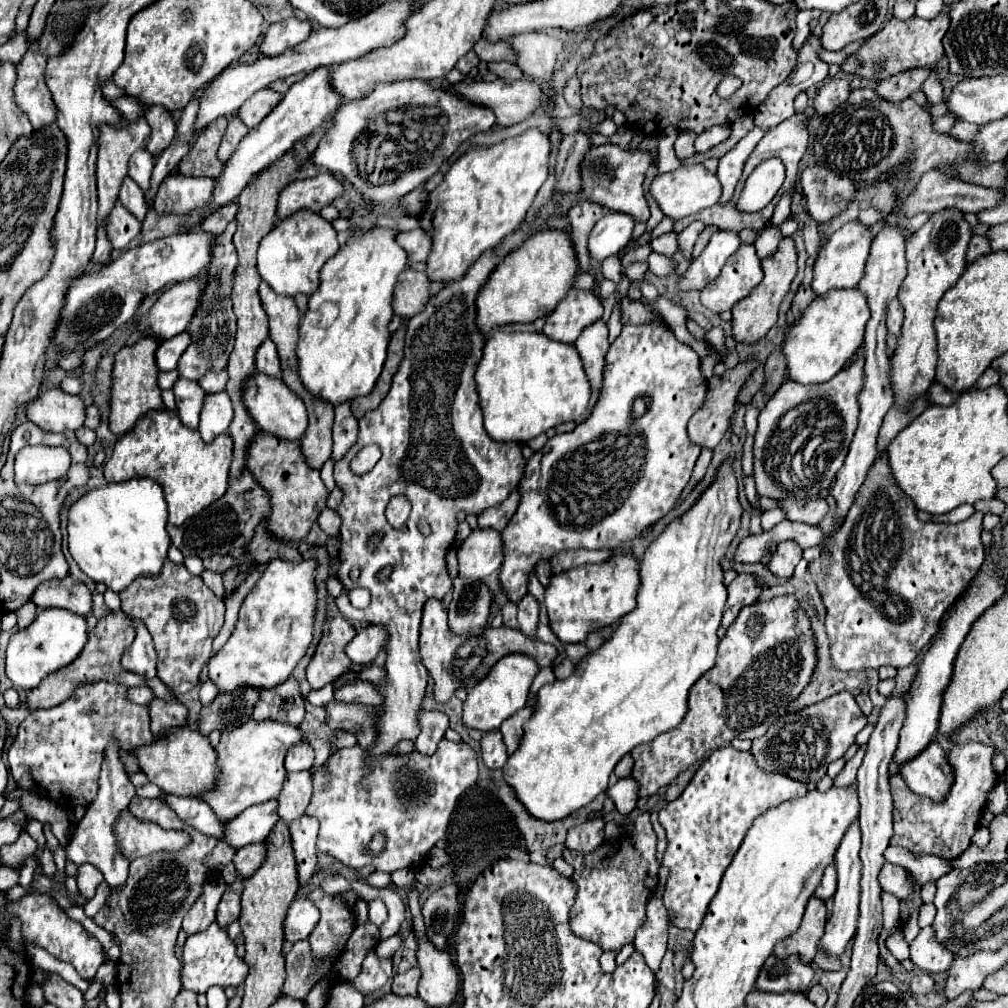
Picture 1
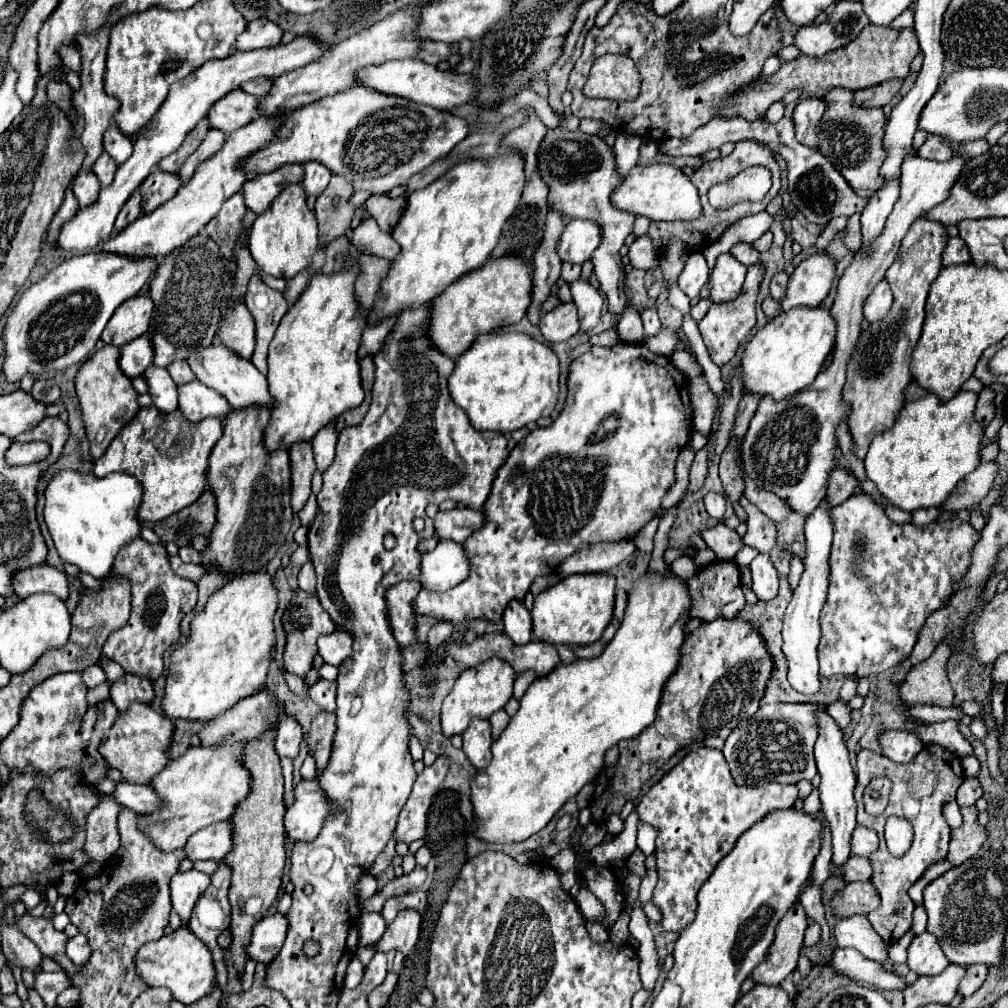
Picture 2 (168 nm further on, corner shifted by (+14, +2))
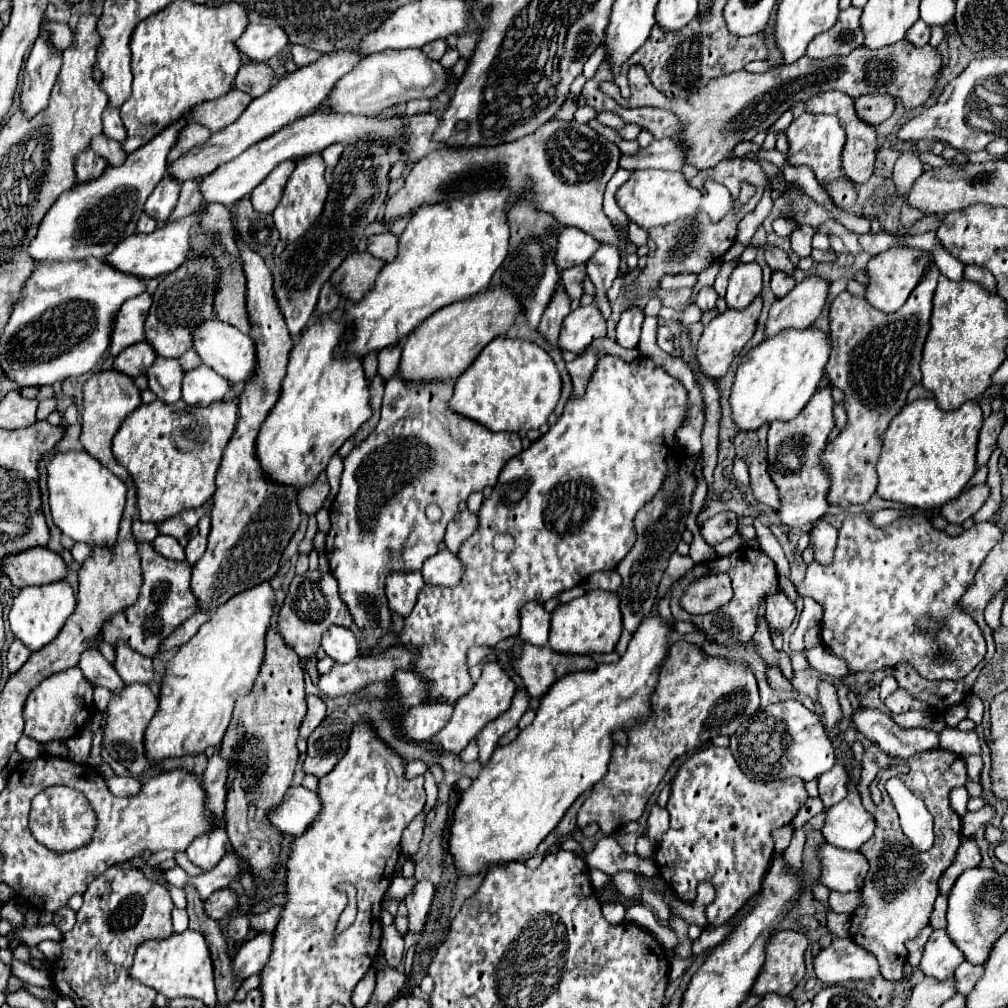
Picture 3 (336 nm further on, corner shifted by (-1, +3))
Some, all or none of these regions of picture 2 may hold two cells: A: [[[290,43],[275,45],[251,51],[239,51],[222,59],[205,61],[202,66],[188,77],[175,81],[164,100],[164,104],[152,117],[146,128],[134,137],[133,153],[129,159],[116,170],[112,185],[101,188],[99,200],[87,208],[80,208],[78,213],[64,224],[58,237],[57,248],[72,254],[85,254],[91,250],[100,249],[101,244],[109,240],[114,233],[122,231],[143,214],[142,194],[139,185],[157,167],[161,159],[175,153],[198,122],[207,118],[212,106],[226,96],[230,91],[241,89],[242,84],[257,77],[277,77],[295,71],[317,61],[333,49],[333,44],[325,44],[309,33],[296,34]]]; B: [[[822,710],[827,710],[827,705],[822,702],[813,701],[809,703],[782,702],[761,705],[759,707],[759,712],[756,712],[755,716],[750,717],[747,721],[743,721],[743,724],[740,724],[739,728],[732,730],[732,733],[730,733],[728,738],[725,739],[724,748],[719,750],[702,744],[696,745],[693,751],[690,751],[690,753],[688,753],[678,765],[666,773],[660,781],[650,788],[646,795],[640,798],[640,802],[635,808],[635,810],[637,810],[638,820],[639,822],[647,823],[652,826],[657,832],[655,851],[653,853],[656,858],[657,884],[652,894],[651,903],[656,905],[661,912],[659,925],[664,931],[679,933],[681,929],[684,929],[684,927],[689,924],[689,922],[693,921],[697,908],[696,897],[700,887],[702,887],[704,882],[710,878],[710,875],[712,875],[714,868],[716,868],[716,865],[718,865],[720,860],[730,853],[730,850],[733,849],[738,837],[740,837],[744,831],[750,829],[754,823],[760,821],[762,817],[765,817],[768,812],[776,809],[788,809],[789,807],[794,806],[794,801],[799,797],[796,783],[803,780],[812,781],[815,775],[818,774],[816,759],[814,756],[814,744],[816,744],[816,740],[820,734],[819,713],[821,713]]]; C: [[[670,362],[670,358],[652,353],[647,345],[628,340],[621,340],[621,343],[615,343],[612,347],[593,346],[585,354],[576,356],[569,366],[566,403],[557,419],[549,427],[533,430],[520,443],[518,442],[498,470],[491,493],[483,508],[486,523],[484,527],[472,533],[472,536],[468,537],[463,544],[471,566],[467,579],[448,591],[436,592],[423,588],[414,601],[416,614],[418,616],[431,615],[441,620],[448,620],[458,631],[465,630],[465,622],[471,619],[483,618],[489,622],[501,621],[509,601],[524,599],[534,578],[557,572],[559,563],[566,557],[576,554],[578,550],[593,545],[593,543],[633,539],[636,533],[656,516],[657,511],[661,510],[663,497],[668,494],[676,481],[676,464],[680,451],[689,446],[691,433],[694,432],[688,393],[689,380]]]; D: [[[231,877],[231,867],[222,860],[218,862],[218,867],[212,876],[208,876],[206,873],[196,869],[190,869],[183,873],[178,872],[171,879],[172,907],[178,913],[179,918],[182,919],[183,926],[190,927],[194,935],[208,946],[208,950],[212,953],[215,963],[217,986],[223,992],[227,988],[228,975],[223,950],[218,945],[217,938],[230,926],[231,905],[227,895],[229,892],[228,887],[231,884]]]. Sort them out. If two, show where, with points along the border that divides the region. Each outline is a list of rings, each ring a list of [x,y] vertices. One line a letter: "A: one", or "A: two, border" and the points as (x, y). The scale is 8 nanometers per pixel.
A: two, border (138, 188), (131, 193), (117, 212), (114, 220), (115, 232)
B: two, border (721, 749), (731, 777), (740, 785), (762, 785), (767, 782), (795, 784)
C: one
D: two, border (211, 876), (209, 884), (199, 895), (191, 910), (187, 925)

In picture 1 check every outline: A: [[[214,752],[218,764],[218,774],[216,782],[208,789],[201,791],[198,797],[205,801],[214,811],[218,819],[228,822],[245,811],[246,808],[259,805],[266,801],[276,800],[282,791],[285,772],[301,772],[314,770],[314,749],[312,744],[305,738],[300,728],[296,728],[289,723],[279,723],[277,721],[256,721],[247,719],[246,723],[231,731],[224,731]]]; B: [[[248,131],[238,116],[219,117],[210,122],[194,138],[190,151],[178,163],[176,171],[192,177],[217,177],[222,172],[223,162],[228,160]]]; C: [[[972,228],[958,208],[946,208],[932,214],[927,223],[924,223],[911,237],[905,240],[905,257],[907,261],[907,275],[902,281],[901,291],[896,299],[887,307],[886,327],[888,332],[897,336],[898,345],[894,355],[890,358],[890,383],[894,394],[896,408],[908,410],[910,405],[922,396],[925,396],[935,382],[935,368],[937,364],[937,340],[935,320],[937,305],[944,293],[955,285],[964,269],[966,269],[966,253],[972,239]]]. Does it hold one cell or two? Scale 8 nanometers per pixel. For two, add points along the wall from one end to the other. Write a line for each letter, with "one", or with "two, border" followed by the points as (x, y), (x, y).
A: two, border (305, 739), (293, 744), (285, 753), (285, 771)
B: two, border (229, 118), (216, 151), (217, 157), (222, 162)
C: two, border (897, 297), (904, 309), (904, 317), (898, 336)

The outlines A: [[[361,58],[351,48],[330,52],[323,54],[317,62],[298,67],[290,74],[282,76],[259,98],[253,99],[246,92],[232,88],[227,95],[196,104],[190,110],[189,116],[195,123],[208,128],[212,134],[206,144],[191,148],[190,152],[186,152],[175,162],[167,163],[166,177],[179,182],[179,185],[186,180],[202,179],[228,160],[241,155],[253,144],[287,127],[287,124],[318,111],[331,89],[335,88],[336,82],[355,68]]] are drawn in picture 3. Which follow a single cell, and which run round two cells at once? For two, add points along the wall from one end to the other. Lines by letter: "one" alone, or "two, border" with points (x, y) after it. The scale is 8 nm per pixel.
A: two, border (254, 99), (226, 127), (212, 133)

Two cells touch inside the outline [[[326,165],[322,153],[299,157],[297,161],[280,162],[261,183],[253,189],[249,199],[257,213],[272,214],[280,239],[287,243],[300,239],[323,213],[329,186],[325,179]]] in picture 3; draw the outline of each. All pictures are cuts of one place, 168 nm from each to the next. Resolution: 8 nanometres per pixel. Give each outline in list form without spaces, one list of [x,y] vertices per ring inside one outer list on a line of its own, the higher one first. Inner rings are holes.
[[[312,153],[309,156],[299,157],[295,168],[288,176],[287,183],[284,185],[283,196],[277,208],[272,213],[275,227],[278,228],[280,239],[287,243],[300,239],[315,223],[316,217],[323,213],[323,207],[329,186],[325,179],[326,165],[322,158],[322,153]]]
[[[296,161],[280,162],[261,183],[253,189],[249,199],[257,213],[272,214],[283,196],[284,185],[295,168]]]

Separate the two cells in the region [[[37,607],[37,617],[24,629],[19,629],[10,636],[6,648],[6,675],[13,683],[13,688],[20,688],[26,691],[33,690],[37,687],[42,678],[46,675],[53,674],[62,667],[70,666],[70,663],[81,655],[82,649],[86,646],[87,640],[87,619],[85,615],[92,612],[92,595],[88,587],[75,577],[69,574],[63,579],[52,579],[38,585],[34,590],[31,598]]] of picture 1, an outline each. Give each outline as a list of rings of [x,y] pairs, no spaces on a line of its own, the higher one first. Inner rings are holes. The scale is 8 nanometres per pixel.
[[[69,574],[63,579],[52,579],[38,585],[31,600],[38,611],[54,607],[85,616],[93,609],[91,591]]]
[[[61,608],[43,609],[37,612],[37,617],[24,629],[19,629],[10,636],[6,648],[6,675],[13,683],[13,688],[26,691],[37,687],[42,678],[53,674],[81,655],[86,646],[87,619]]]

